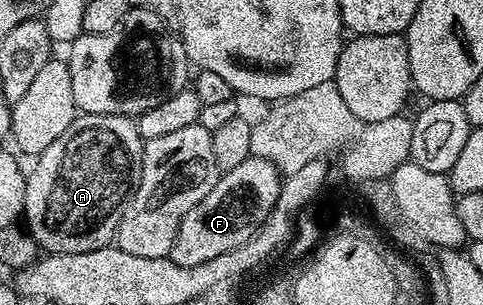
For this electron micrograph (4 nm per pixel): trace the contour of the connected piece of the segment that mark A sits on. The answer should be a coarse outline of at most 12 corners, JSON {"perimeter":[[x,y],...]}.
{"perimeter":[[79,114],[21,208],[44,253],[114,241],[139,185],[132,117]]}

